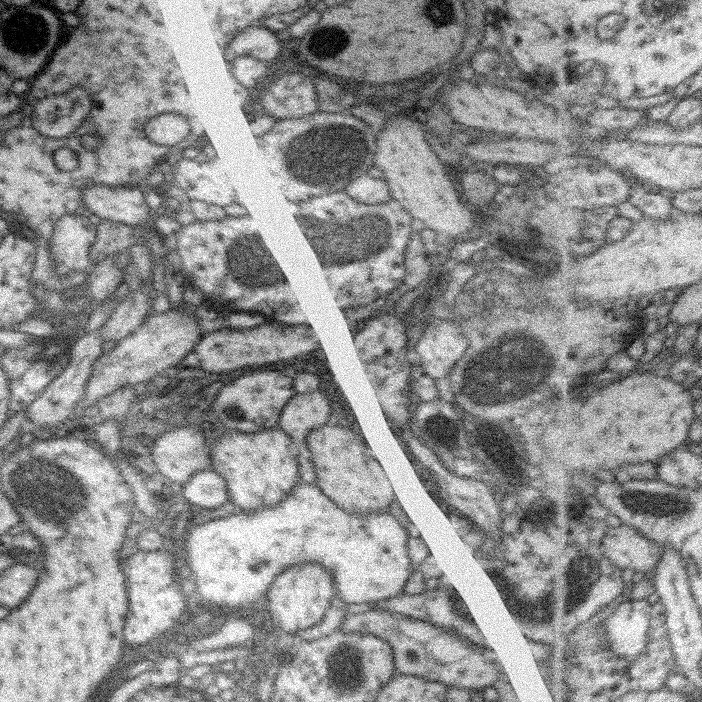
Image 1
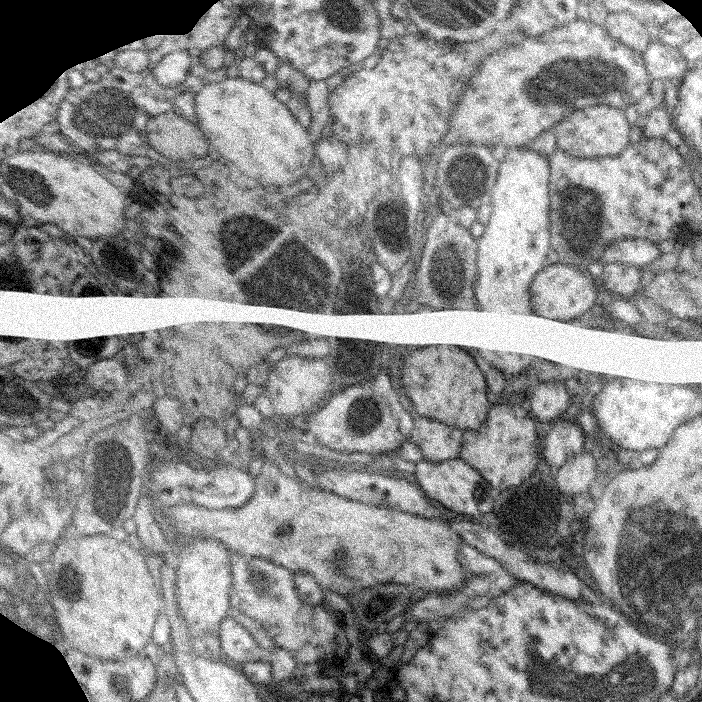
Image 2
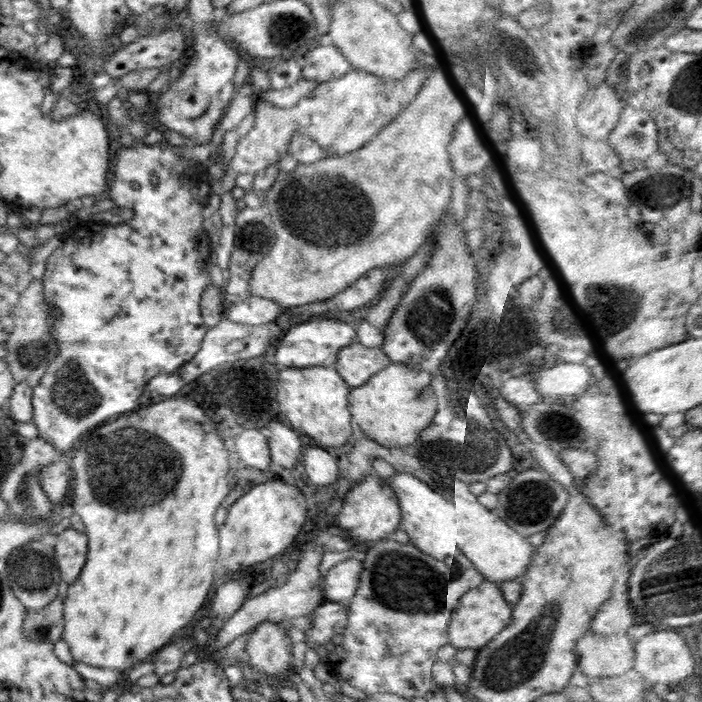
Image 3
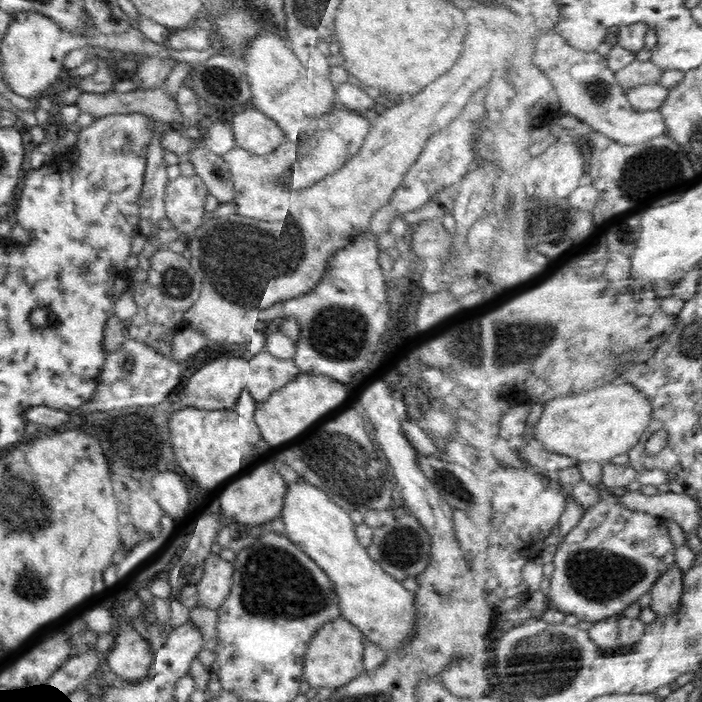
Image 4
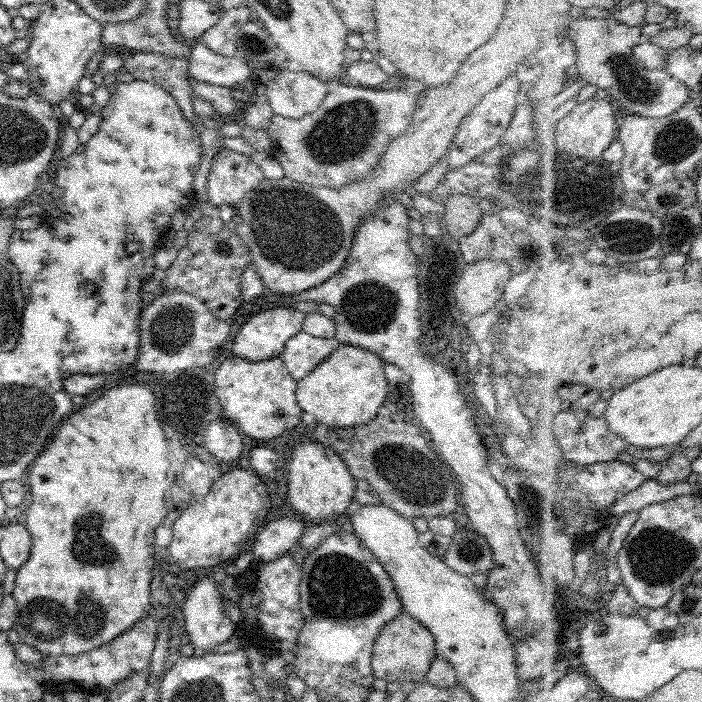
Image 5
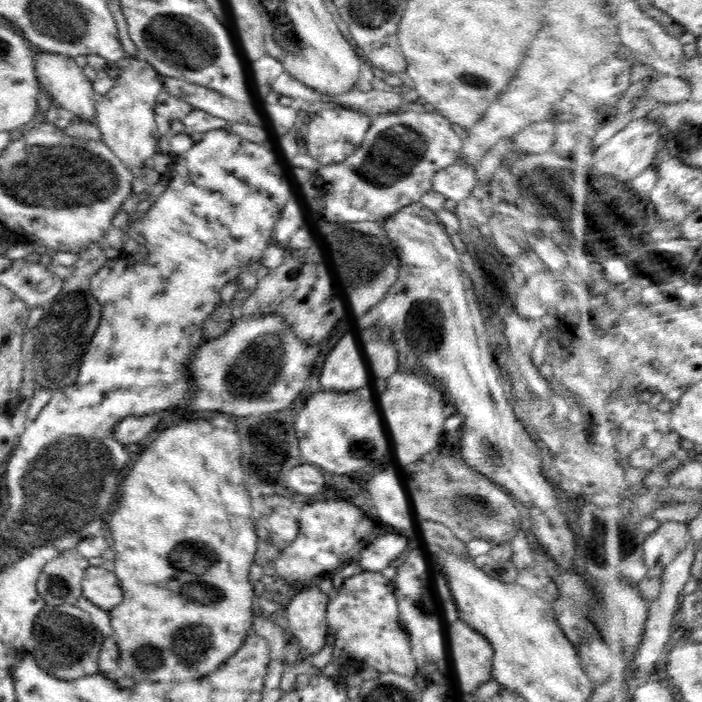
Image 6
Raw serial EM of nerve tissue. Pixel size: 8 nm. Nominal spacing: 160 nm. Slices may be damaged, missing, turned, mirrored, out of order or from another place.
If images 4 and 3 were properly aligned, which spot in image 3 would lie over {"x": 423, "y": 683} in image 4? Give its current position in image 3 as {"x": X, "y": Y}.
{"x": 567, "y": 619}

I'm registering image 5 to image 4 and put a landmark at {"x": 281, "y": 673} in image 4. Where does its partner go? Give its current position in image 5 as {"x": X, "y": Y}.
{"x": 354, "y": 679}

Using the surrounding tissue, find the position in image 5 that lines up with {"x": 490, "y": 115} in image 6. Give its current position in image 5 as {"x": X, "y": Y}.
{"x": 463, "y": 86}

